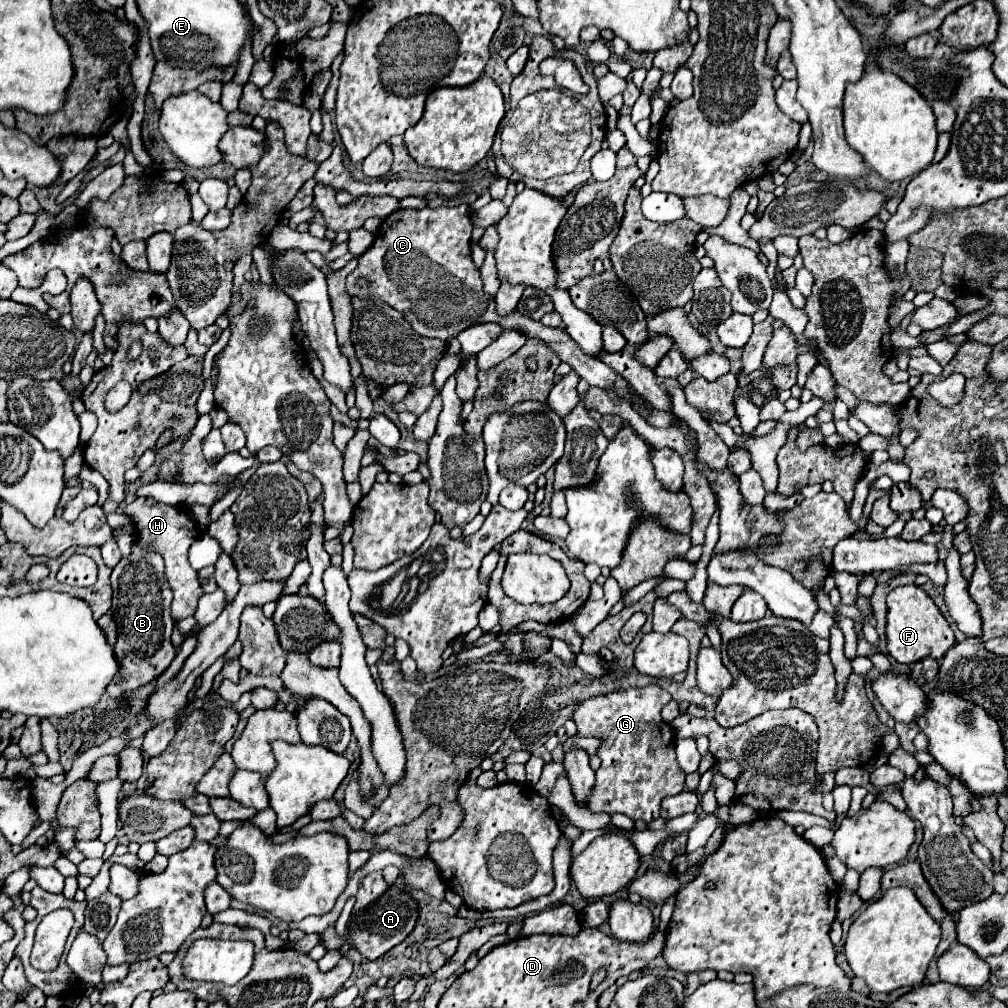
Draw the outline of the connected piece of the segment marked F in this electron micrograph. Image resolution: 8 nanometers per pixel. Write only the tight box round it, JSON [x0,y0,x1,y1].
[887,585,955,665]

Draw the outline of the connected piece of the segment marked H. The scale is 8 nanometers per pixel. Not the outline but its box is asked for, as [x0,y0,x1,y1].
[125,497,203,621]

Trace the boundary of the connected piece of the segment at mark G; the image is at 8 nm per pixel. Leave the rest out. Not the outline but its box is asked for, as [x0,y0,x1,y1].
[573,685,685,823]

